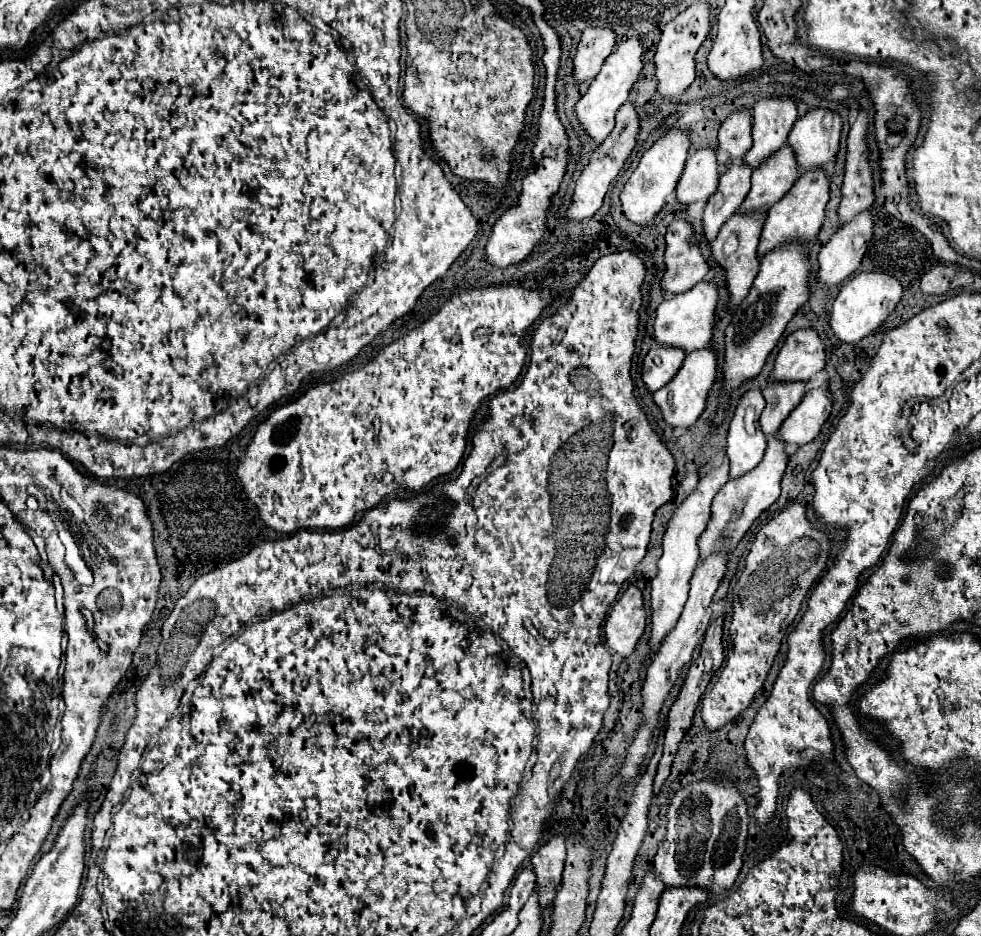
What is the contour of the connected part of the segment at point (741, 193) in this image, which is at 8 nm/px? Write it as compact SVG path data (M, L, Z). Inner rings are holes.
M733 162L729 170L719 178L717 192L709 200L703 212L703 232L707 242L713 242L721 226L739 210L747 190L751 186L751 168L741 162Z

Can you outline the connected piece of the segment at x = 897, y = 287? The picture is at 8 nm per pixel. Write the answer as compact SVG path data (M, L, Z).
M861 272L857 274L853 280L849 280L841 292L837 294L833 308L831 308L831 316L829 316L829 326L833 330L833 334L847 344L855 344L861 338L865 338L867 334L875 332L881 322L895 310L897 302L901 300L901 284L893 278L887 276L883 272Z

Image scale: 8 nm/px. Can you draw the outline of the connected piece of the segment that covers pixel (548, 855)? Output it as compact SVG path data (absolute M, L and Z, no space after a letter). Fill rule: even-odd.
M561 834L553 836L547 844L543 844L537 854L531 858L535 872L535 892L539 894L539 906L547 908L555 894L561 888L561 874L565 864L565 840Z

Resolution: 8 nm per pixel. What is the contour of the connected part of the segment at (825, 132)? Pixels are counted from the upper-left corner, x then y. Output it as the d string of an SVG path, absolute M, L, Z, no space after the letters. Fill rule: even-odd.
M811 110L801 116L787 138L801 172L823 170L839 150L841 116L829 110Z

